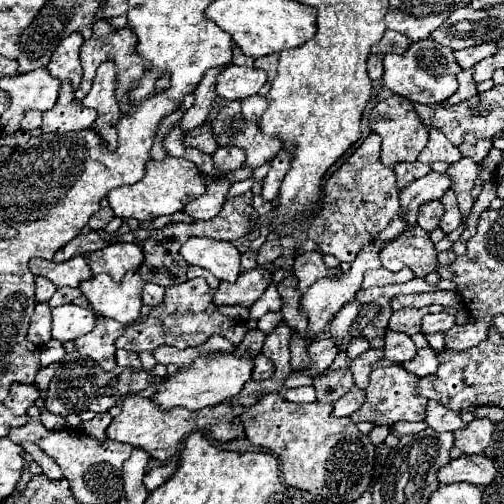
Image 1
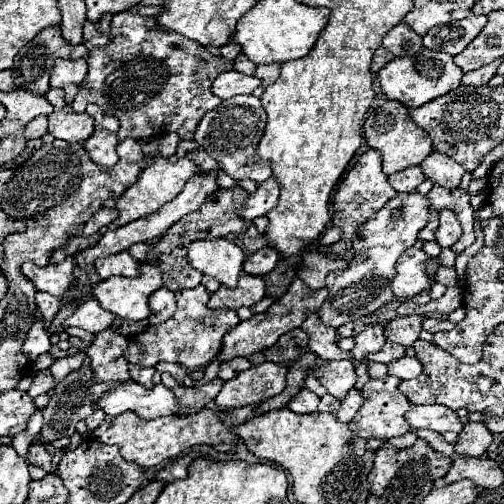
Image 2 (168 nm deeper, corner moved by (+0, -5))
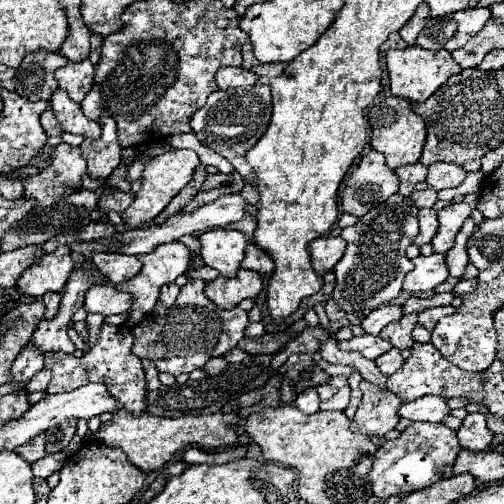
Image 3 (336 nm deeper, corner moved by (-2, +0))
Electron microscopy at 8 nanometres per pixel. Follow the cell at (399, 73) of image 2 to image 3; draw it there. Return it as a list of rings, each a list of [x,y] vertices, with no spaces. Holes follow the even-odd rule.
[[[409,46],[405,50],[389,50],[387,52],[387,70],[391,80],[393,96],[403,96],[411,102],[425,102],[441,84],[447,82],[449,76],[461,72],[461,66],[451,58],[447,50],[423,50],[419,46]]]

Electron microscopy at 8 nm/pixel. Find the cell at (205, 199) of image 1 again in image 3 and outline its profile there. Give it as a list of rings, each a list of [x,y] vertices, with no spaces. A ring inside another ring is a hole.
[[[253,84],[235,90],[217,90],[207,98],[207,104],[193,114],[191,130],[197,140],[217,154],[225,156],[233,168],[251,182],[255,180],[253,168],[245,162],[245,152],[257,144],[257,140],[265,134],[271,120],[271,88],[267,84]]]

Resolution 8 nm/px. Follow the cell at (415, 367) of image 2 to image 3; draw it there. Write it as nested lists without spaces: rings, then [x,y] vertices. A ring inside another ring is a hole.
[[[391,348],[391,350],[385,352],[385,356],[381,356],[375,364],[377,364],[377,368],[379,368],[385,376],[391,376],[393,372],[397,372],[397,370],[401,368],[403,358],[401,358],[401,354],[399,354],[397,348]]]

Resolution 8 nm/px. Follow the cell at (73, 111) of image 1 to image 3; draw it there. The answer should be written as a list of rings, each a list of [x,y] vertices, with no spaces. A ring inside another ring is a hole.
[[[59,88],[53,94],[51,108],[53,108],[53,112],[55,112],[55,116],[57,116],[57,120],[65,132],[81,134],[85,138],[97,138],[99,136],[99,124],[85,118],[81,112],[81,106],[77,102],[73,102],[65,90]]]

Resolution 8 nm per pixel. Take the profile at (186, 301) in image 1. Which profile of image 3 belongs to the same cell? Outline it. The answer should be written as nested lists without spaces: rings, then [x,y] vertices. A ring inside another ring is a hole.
[[[189,278],[187,284],[181,288],[177,302],[169,312],[157,316],[149,314],[145,316],[135,328],[133,328],[133,354],[139,358],[149,358],[155,362],[159,372],[169,372],[173,376],[177,374],[189,374],[195,368],[201,368],[207,360],[213,356],[223,356],[231,348],[237,346],[237,342],[245,336],[243,330],[249,324],[247,312],[239,306],[231,310],[217,308],[205,294],[203,294],[205,282]]]

